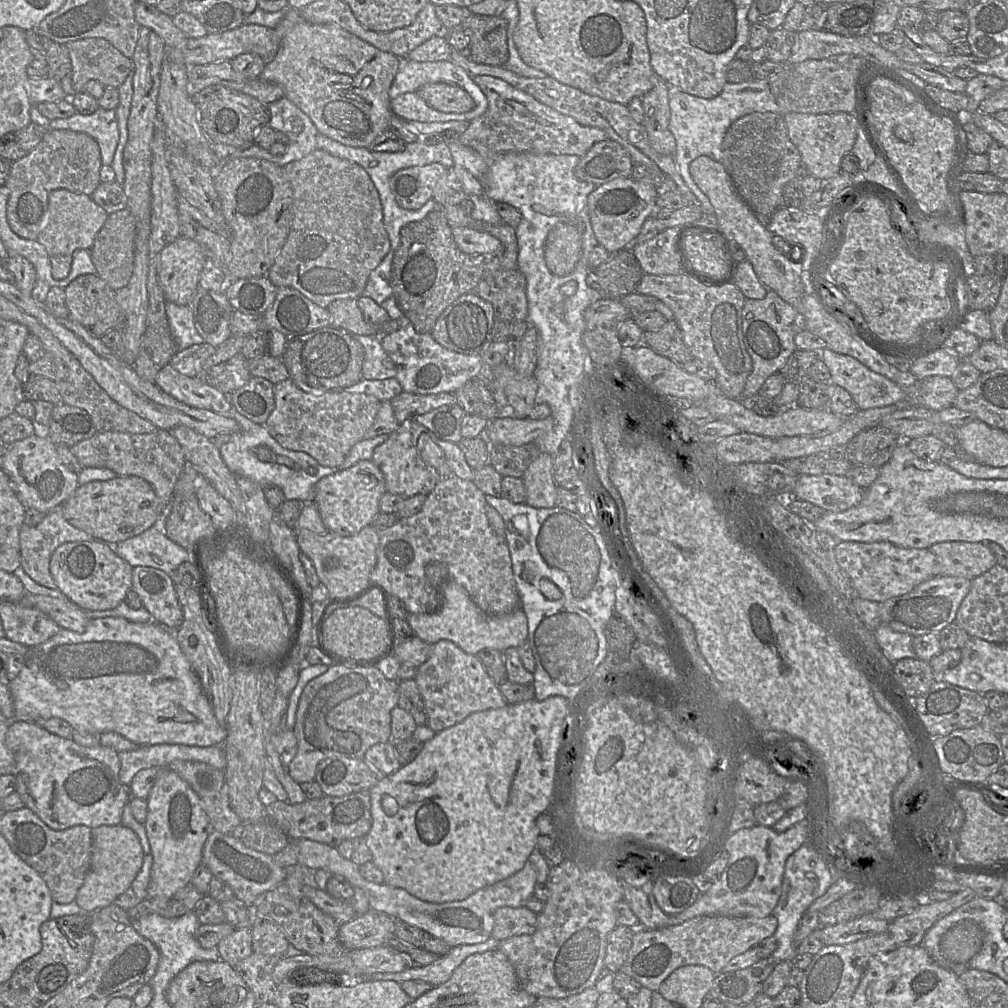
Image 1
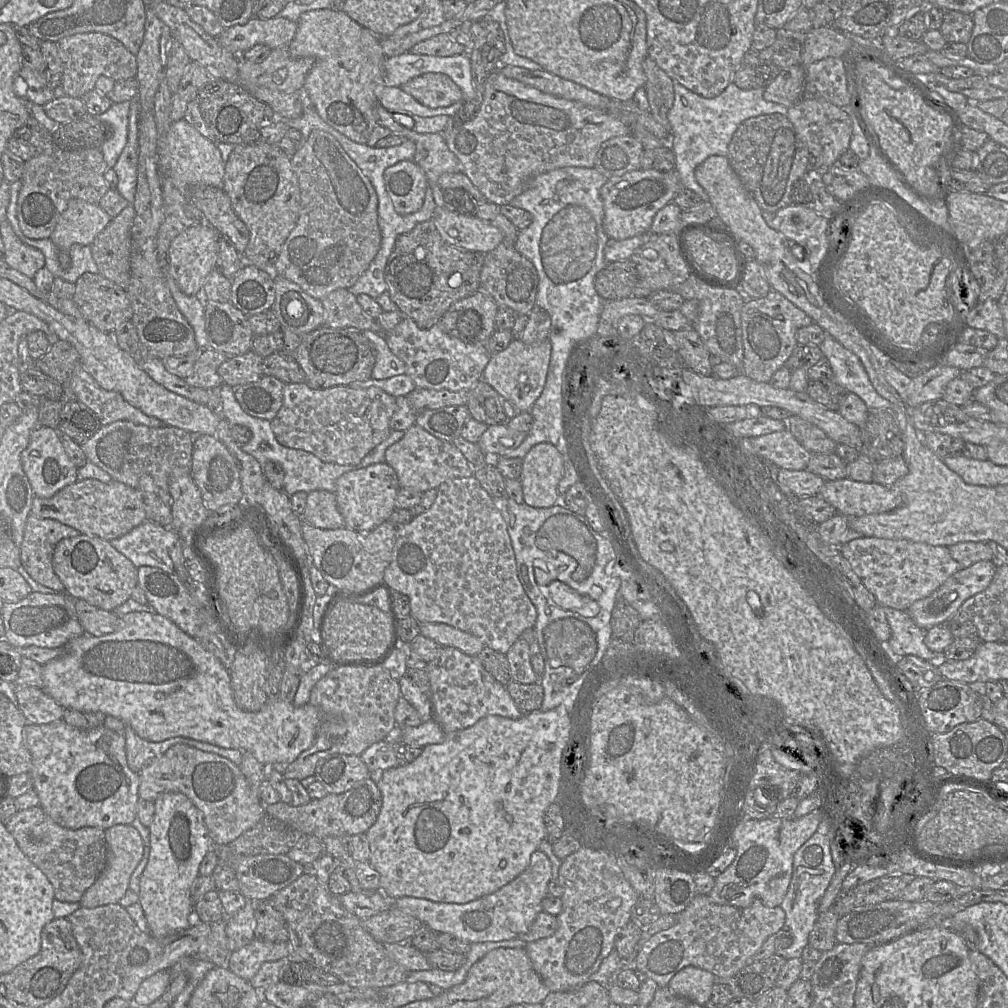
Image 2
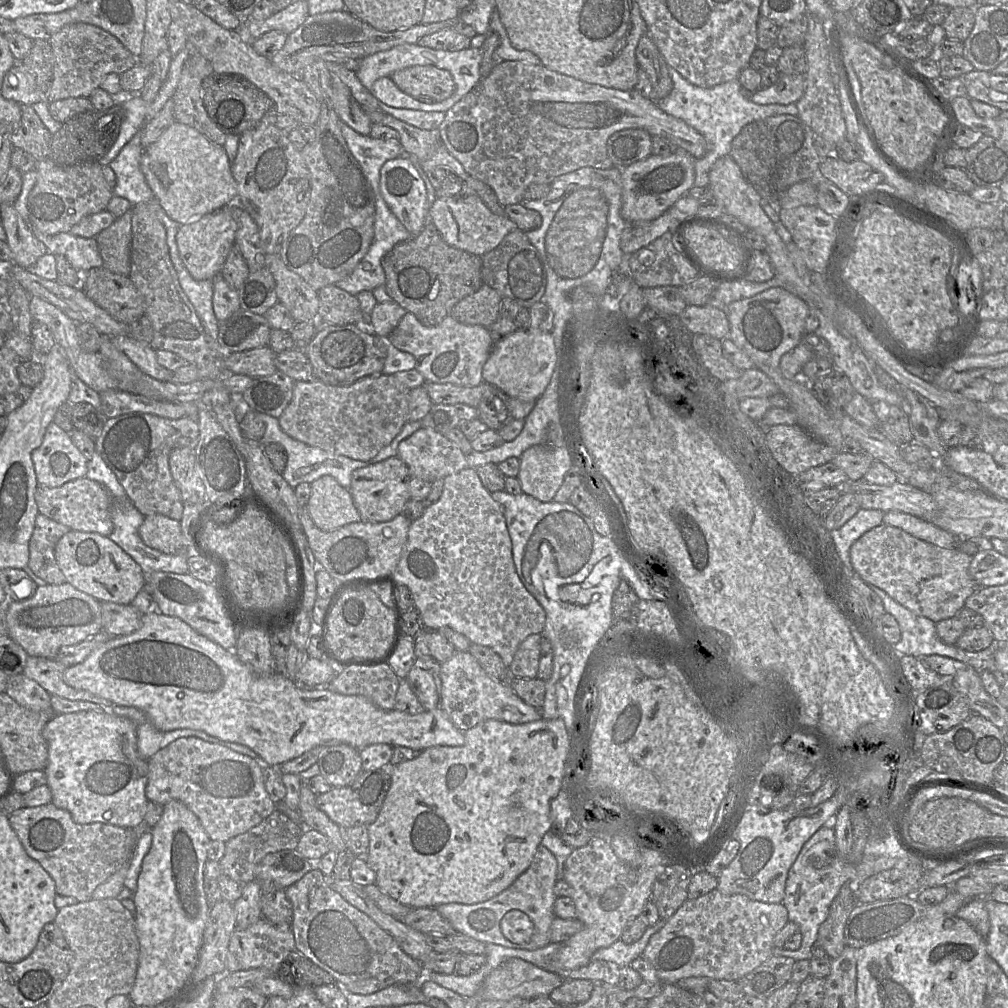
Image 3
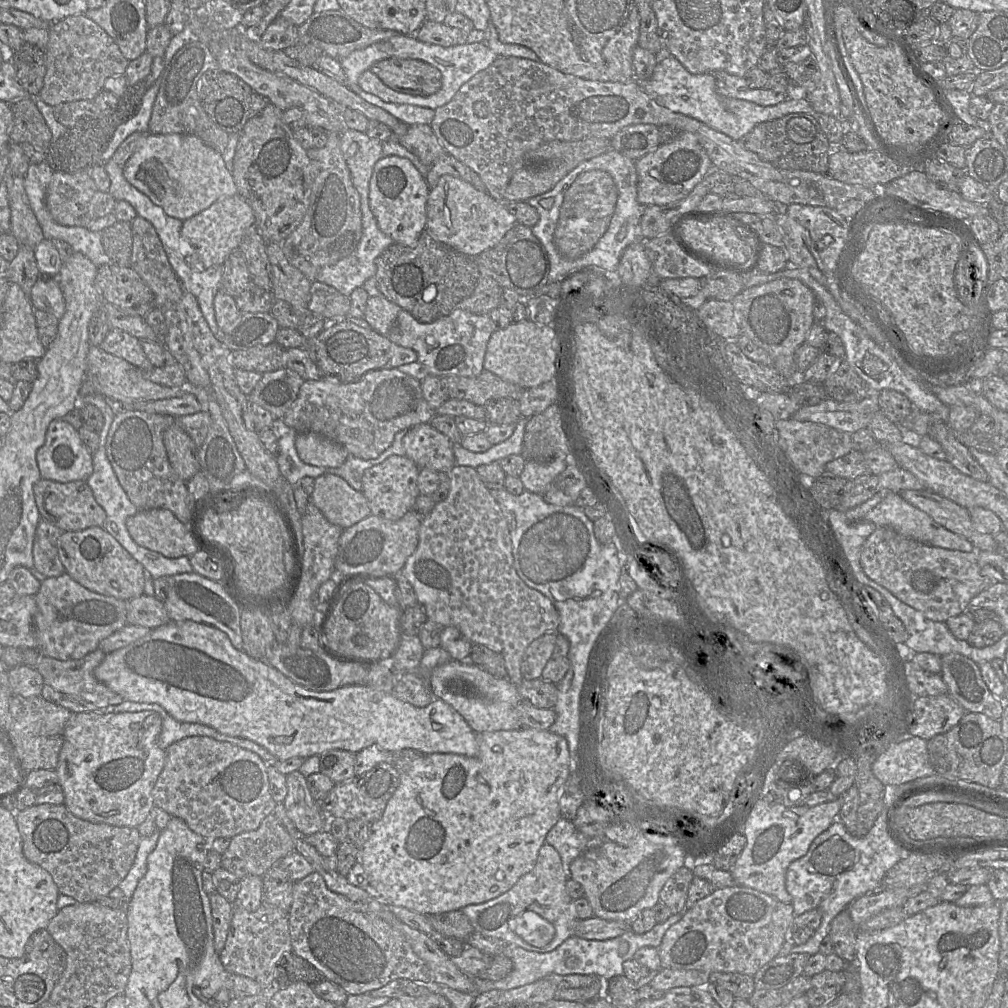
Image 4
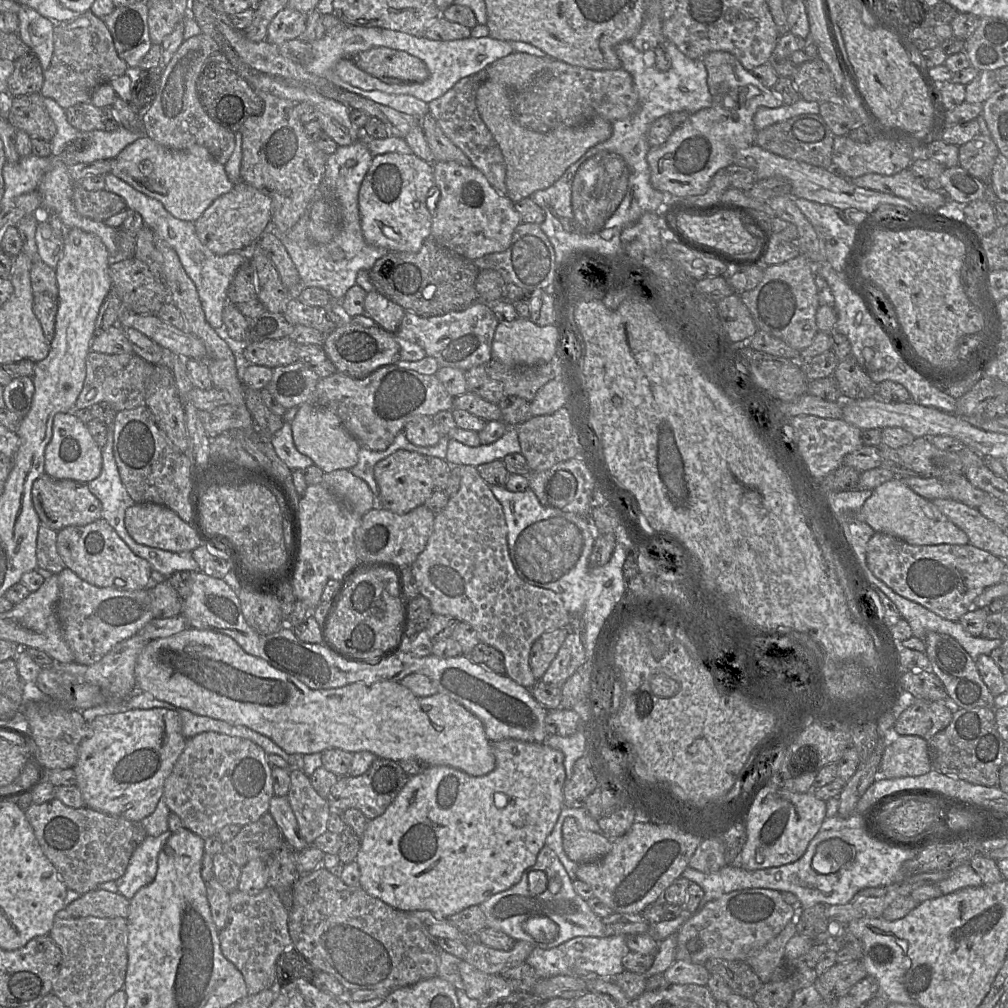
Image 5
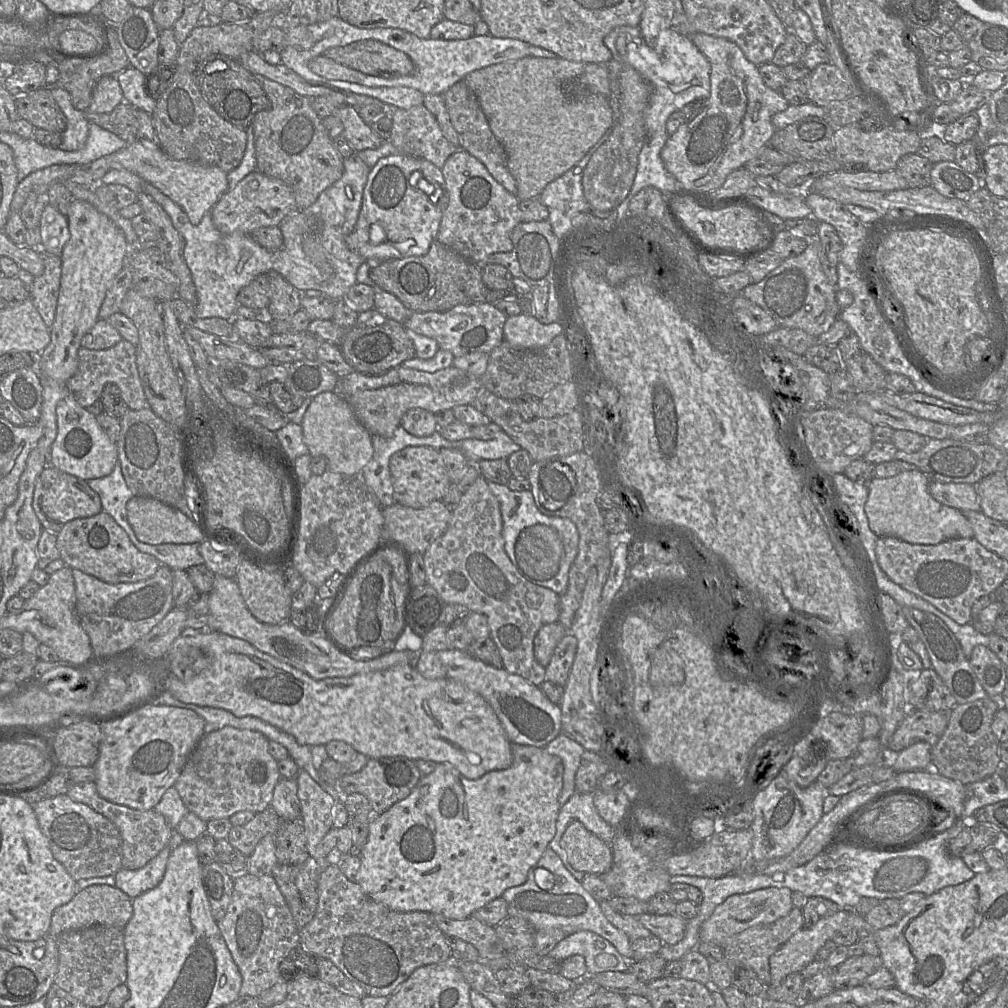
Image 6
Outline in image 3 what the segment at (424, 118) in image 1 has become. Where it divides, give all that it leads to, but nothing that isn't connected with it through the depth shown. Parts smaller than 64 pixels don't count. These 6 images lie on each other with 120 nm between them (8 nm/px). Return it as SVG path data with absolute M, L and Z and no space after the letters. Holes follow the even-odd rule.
M389 77L377 79L372 85L370 93L387 106L424 112L441 111L445 113L459 101L456 100L443 110L428 110L428 105L425 105L426 103L419 104L420 101L402 92Z

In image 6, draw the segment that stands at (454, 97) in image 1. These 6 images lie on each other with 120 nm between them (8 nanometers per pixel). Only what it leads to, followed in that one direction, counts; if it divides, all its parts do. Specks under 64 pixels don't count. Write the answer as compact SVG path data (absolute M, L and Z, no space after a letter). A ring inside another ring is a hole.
M373 39L330 48L323 56L377 77L395 78L410 75L415 68L407 54Z

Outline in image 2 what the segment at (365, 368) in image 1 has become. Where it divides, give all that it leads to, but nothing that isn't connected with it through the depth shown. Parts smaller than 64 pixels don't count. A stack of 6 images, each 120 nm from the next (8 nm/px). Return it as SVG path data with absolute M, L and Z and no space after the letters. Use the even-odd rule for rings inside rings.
M363 331L363 333L373 343L377 351L371 378L383 380L406 373L405 363L393 354L383 334L372 331Z

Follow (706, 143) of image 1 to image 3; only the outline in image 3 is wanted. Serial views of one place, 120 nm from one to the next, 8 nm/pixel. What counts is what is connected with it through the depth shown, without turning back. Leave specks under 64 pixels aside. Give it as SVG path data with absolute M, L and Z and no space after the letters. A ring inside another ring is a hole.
M668 66L668 72L673 82L673 88L669 95L657 102L657 106L665 113L685 121L702 134L707 143L707 153L702 158L695 160L694 187L709 185L709 171L712 165L720 157L730 154L731 142L743 127L770 116L798 115L796 103L759 105L752 102L750 93L753 92L745 91L738 80L728 81L710 88L702 88L690 83L670 66Z

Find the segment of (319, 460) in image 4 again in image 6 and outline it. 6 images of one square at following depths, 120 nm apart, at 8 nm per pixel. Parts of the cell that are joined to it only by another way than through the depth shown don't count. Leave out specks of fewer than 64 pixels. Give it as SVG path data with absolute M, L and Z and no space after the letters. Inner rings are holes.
M335 391L322 392L313 397L300 425L309 454L324 457L328 471L361 475L373 456L372 435L358 421L350 405Z

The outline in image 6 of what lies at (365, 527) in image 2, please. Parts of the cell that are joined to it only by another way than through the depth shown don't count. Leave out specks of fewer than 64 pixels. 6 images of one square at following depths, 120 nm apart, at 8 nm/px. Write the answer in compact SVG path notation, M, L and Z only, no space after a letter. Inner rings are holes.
M408 446L397 451L390 457L389 469L395 503L411 508L423 508L433 501L441 500L451 484L439 450L430 446Z

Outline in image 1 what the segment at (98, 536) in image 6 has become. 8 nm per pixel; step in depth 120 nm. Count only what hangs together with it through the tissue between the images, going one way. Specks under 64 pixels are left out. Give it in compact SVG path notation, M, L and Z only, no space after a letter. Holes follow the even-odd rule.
M99 540L67 542L50 559L50 573L57 588L84 611L105 611L125 601L132 587L133 567L120 558L112 545Z

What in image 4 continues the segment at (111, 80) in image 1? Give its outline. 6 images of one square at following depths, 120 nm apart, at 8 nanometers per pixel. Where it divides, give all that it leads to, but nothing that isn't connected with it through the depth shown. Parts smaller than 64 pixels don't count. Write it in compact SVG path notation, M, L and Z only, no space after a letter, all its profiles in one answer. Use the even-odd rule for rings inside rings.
M85 15L68 16L49 25L46 54L46 74L39 97L48 105L93 101L104 90L105 81L112 76L125 75L129 61L114 40Z

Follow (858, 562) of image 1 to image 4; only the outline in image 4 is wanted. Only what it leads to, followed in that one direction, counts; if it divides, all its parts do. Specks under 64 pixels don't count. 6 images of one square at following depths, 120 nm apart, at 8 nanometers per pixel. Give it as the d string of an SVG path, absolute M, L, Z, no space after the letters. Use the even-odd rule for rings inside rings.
M876 527L867 537L860 549L860 564L870 579L937 622L964 613L974 596L998 583L981 574L977 550L962 552L923 544L889 527Z

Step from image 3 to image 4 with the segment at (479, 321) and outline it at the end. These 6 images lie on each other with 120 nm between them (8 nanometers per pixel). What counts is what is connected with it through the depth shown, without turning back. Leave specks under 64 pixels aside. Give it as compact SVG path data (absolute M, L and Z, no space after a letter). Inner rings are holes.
M481 276L473 293L463 299L456 308L474 313L489 314L500 305L502 287L491 277Z

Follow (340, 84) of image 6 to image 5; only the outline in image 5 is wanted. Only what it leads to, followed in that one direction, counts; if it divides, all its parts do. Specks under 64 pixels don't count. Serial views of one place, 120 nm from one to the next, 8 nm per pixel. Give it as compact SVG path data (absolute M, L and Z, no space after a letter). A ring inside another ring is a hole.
M340 87L337 88L359 95L366 99L370 99L375 103L390 107L398 112L408 114L416 119L421 119L429 113L428 104L411 95L386 94L380 91L366 91L357 87L355 87L355 92Z

